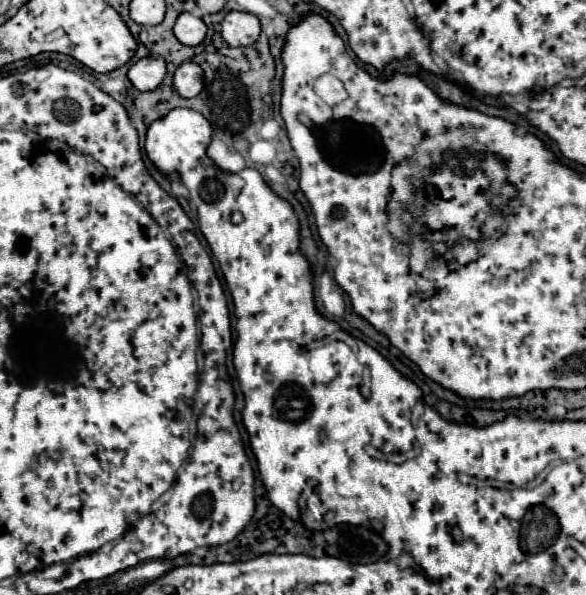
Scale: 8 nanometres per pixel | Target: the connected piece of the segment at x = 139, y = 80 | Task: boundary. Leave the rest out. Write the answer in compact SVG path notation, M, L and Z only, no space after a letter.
M155 55L143 57L131 65L127 77L135 89L153 91L155 87L161 85L161 81L165 77L165 59L159 55L157 57Z

